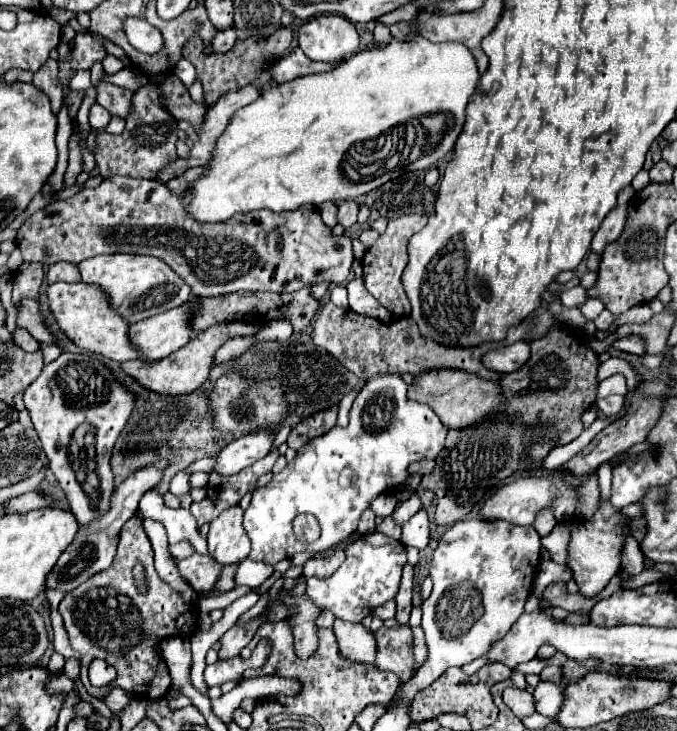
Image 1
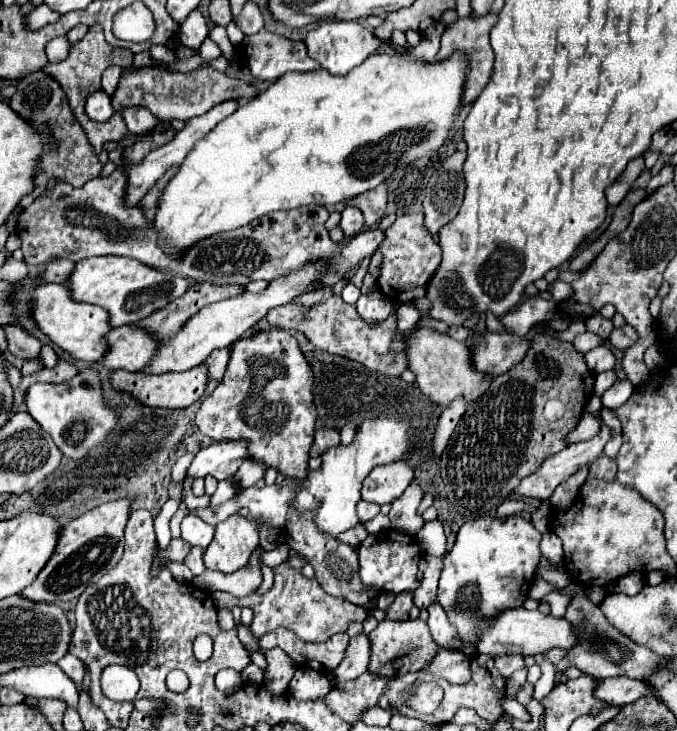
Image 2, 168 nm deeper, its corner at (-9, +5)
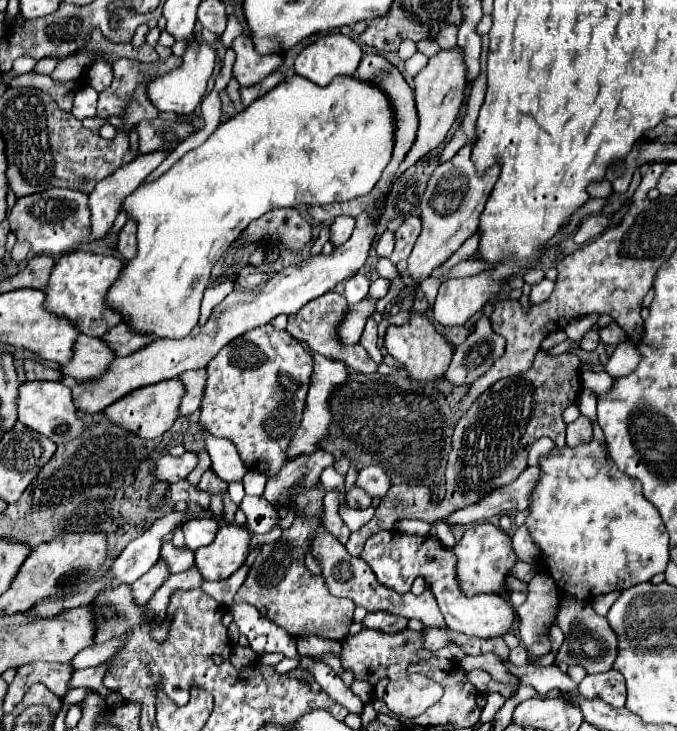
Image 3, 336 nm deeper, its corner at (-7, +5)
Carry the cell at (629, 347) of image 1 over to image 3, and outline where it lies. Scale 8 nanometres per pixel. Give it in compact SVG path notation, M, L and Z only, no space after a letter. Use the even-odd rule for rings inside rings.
M610 322L608 326L604 326L600 330L600 340L604 344L622 344L624 340L628 340L628 336L626 336L626 332L616 322Z

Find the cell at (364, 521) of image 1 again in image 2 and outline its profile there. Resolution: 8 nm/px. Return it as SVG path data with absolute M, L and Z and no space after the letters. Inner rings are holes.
M360 502L358 504L358 518L360 518L360 522L368 522L368 520L372 520L376 514L380 514L380 506L378 504L372 504L372 502Z

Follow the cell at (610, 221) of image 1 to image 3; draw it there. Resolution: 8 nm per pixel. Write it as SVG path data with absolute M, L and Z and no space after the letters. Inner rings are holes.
M608 180L592 182L588 186L588 194L590 194L590 198L608 198L612 194L612 184Z

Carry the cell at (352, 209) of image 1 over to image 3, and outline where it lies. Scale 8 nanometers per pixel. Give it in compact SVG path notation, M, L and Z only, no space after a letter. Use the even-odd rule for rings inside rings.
M338 216L338 218L332 222L332 226L330 226L330 242L332 242L334 246L344 244L344 242L350 238L350 234L352 234L354 224L356 224L354 218Z

